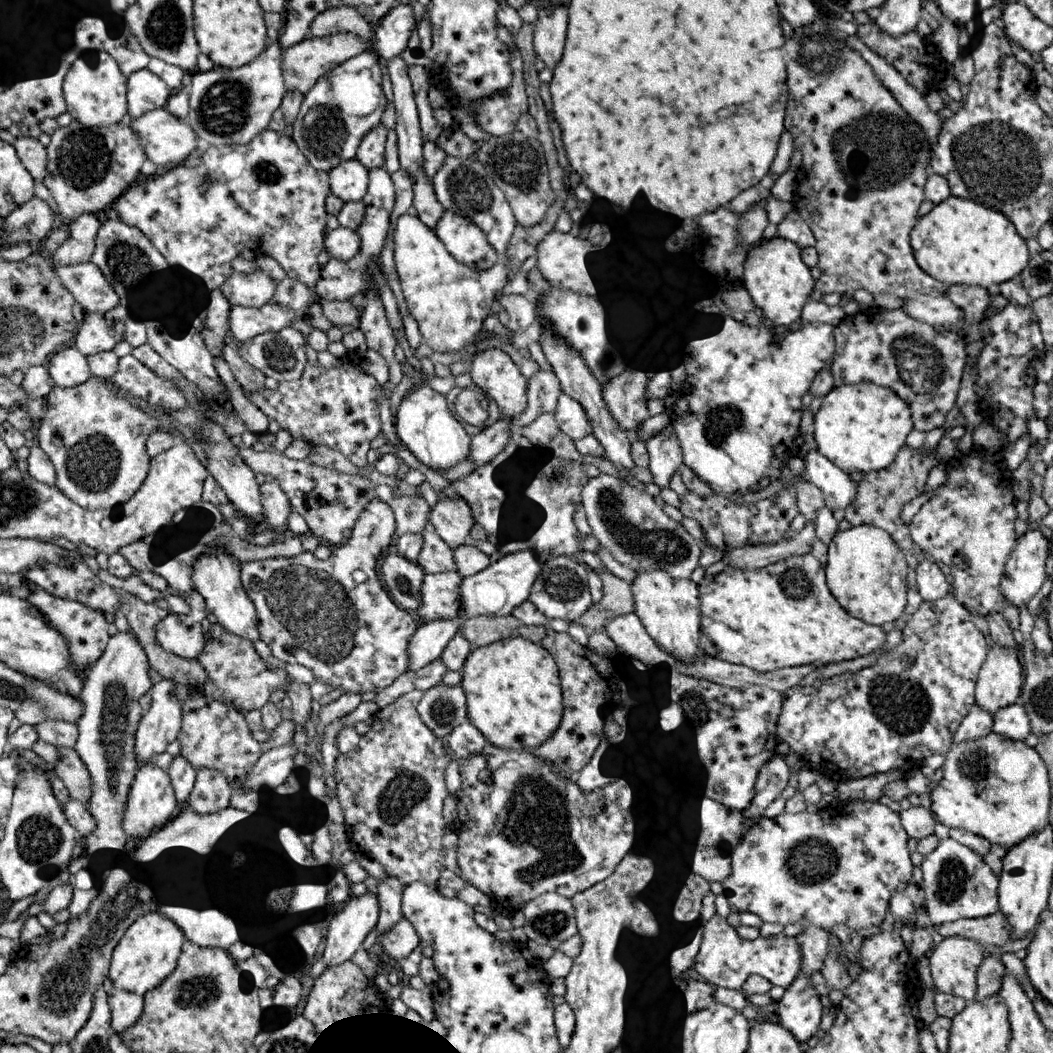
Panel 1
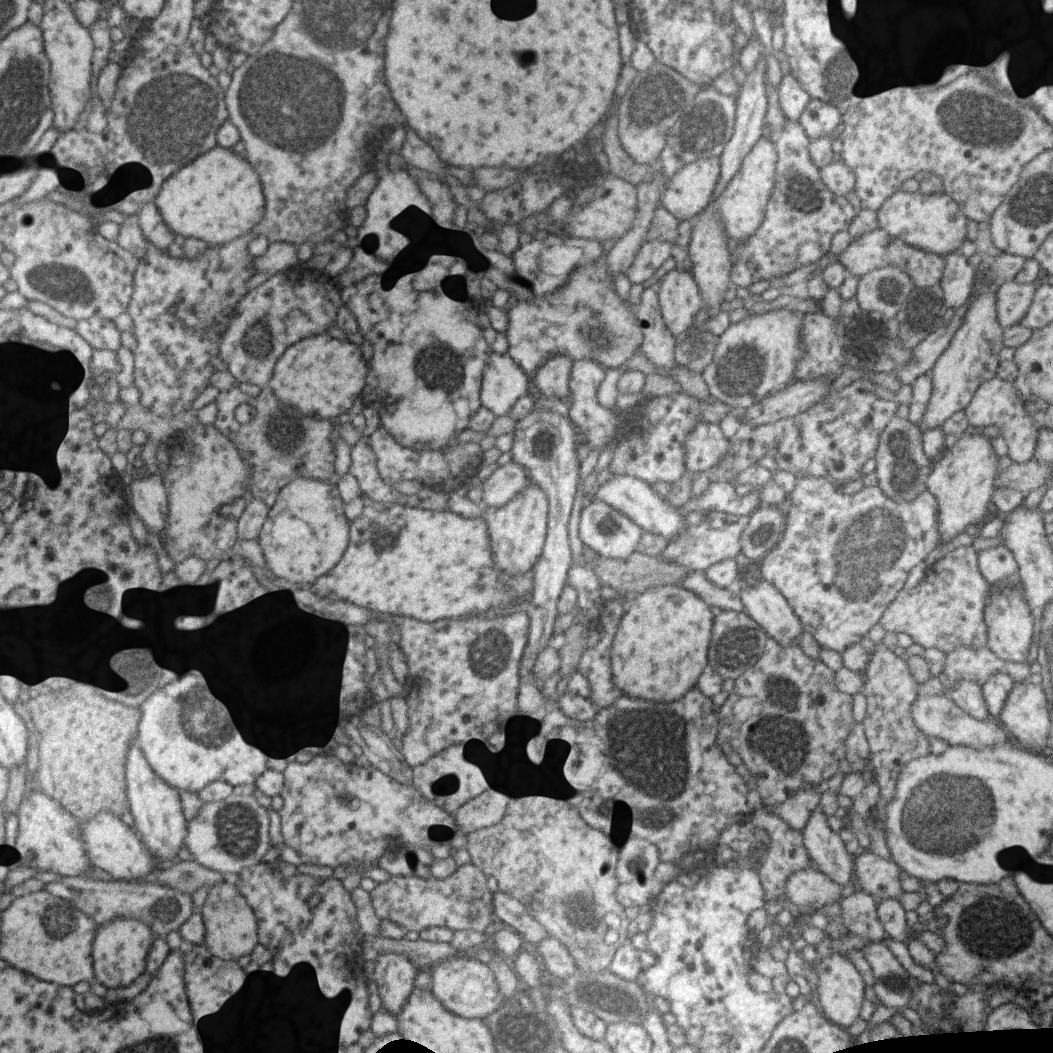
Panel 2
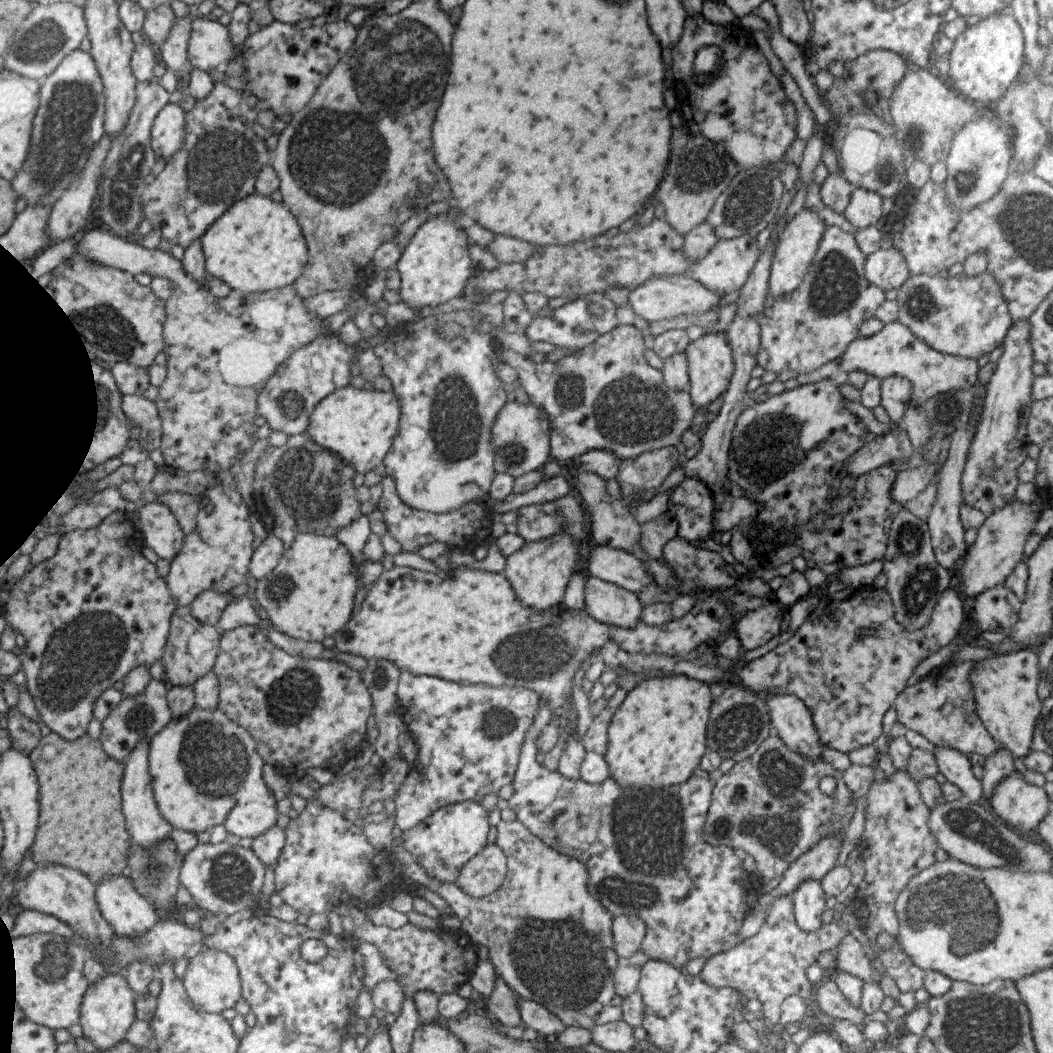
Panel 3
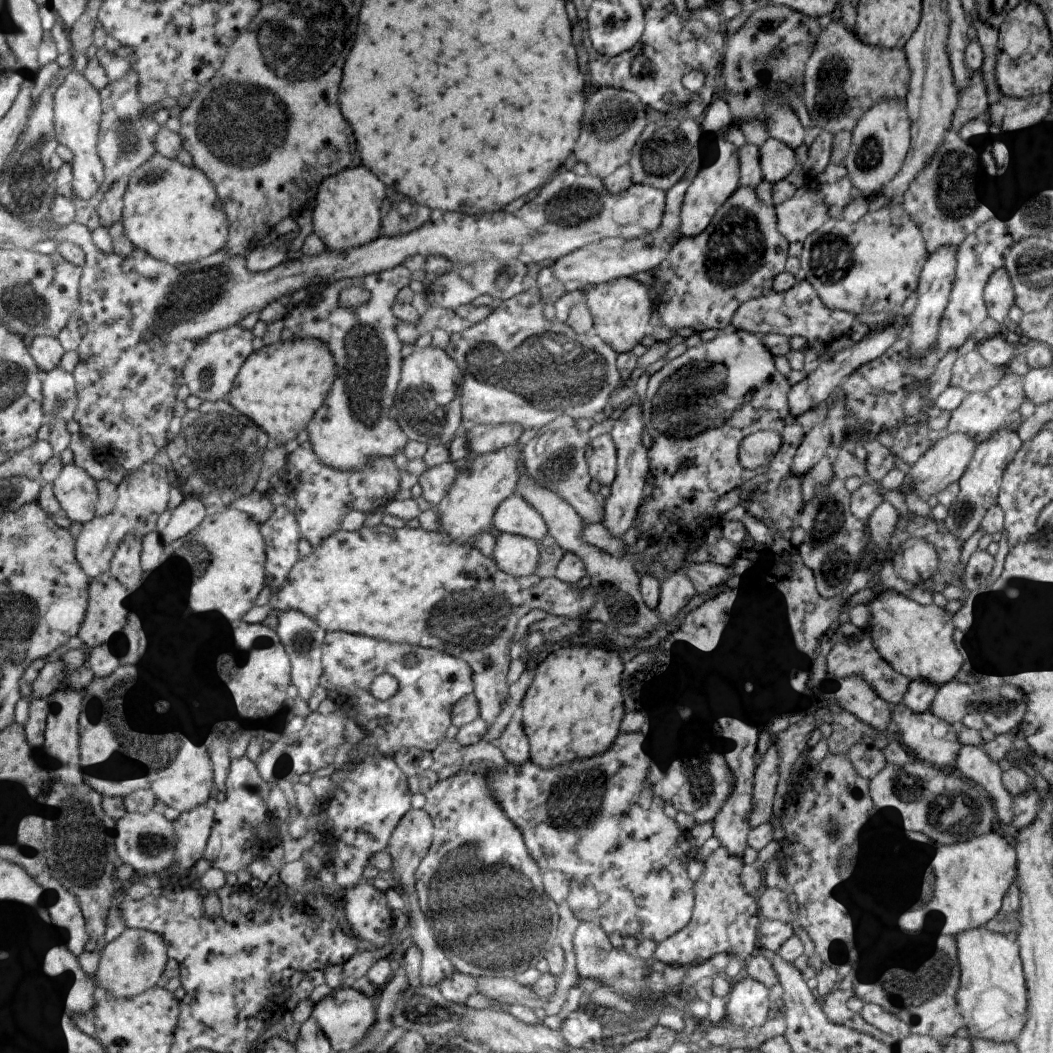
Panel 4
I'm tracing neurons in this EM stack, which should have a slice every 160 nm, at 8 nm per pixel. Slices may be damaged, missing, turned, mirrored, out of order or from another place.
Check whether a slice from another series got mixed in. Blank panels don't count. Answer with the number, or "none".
none

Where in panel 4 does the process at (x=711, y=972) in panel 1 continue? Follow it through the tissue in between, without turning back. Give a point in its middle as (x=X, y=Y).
(x=366, y=910)

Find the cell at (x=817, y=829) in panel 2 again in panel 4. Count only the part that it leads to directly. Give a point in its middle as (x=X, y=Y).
(x=731, y=825)

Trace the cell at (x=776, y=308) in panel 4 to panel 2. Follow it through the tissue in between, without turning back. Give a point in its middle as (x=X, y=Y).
(x=873, y=250)

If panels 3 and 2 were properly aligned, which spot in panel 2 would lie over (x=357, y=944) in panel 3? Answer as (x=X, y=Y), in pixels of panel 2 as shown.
(x=366, y=883)

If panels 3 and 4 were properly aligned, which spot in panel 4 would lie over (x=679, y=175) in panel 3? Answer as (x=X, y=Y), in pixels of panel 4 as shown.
(x=587, y=136)

